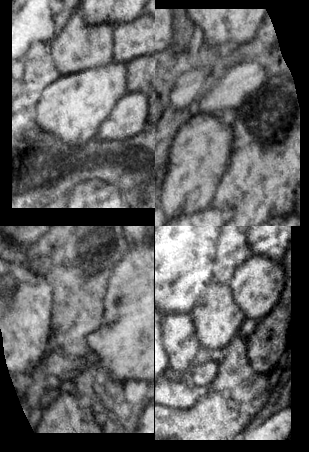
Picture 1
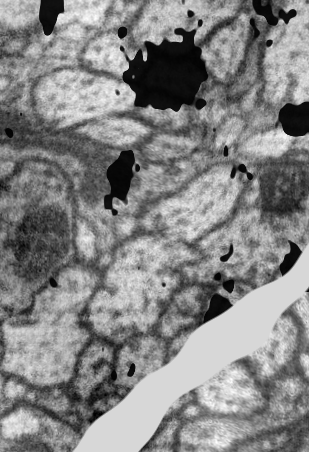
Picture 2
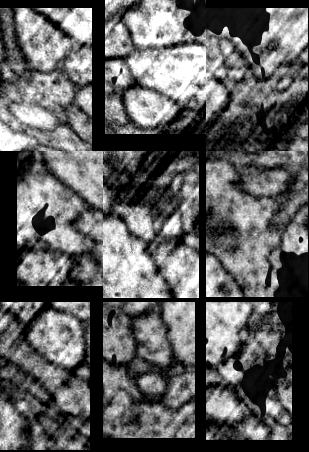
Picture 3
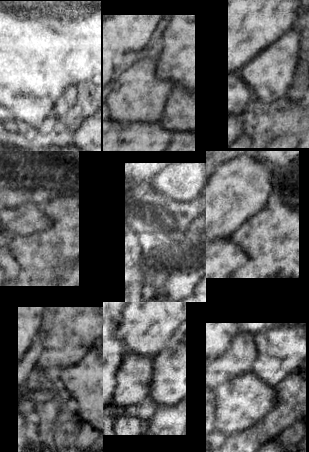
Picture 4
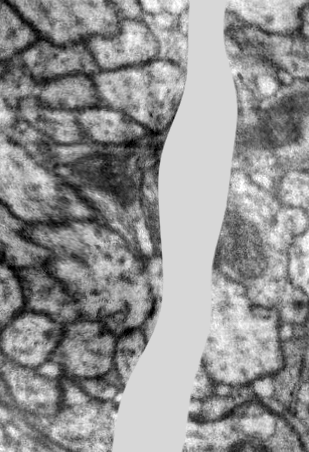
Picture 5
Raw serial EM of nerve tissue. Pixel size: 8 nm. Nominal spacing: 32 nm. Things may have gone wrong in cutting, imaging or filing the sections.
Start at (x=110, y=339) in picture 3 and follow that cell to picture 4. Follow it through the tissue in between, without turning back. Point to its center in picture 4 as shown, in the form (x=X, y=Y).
(x=175, y=370)

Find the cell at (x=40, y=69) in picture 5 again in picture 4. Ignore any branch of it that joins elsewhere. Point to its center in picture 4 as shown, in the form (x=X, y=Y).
(x=187, y=111)

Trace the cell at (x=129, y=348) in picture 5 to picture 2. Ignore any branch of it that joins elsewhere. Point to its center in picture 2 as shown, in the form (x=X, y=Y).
(x=95, y=363)

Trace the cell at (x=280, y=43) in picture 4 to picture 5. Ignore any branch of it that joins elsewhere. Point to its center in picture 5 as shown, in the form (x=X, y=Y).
(x=7, y=34)

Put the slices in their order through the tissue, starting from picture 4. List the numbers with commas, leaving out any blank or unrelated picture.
4, 3, 1, 2, 5

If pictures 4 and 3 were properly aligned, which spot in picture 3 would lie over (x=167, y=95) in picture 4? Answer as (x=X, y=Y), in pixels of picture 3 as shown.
(x=123, y=18)

